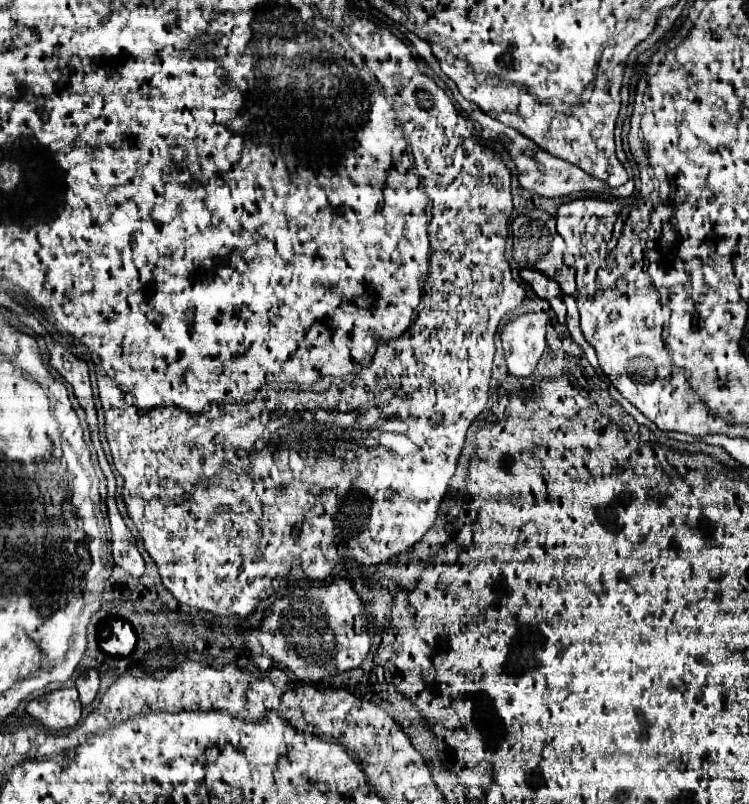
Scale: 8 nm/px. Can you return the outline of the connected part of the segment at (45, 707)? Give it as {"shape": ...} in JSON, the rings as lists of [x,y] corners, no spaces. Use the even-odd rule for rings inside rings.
{"shape":[[[60,689],[42,699],[34,699],[26,709],[34,719],[38,719],[44,727],[58,731],[66,727],[74,727],[82,715],[82,705],[78,699],[78,691]]]}

